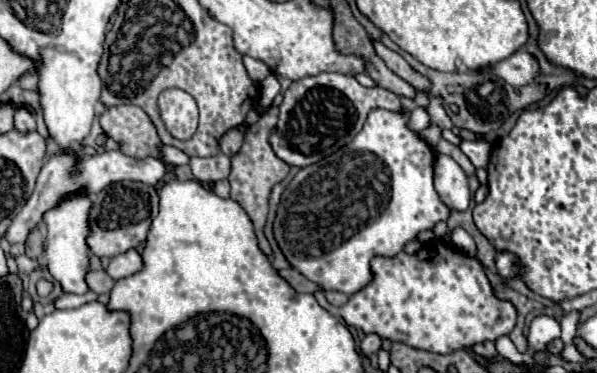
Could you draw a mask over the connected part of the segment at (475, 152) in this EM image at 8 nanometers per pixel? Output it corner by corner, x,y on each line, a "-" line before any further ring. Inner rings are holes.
485,140
461,141
461,150
471,158
471,162
476,169
481,168
481,166
487,166
487,160
489,160
489,144

